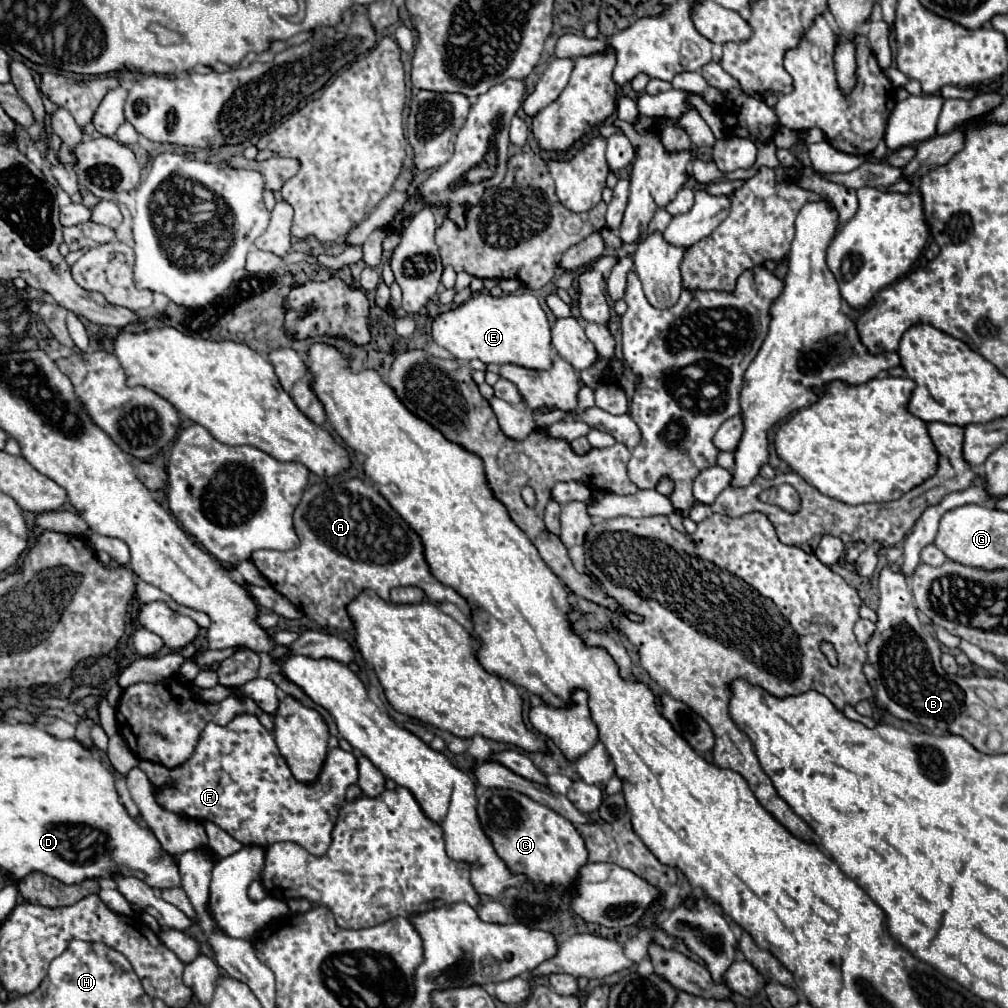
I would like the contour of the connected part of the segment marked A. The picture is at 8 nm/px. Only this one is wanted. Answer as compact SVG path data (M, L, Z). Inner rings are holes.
M327 479L311 485L293 515L295 531L301 539L301 545L291 551L255 551L253 563L263 573L263 577L285 595L299 611L303 611L309 619L319 623L321 627L333 627L341 631L351 631L353 621L347 613L347 605L365 589L373 589L381 595L383 601L389 601L389 591L399 585L415 585L425 591L427 599L433 603L453 603L465 615L471 615L471 605L465 597L461 597L455 589L443 585L433 577L429 565L423 555L421 537L401 519L401 515L389 505L389 501L373 487L363 483L361 479Z

